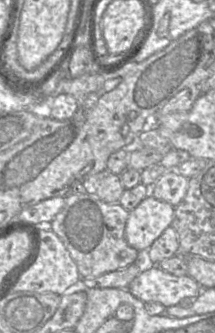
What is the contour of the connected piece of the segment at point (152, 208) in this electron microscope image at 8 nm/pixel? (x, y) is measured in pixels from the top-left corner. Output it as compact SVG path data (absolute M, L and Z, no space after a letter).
M146 197L129 212L125 227L127 243L142 251L152 244L171 226L175 207L154 197Z

